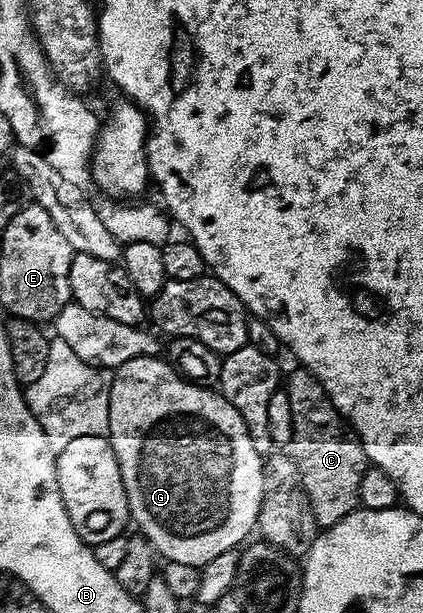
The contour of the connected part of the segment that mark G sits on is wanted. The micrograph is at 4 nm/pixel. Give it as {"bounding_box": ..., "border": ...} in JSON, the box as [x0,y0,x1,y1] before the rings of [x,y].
{"bounding_box":[106,356,264,567],"border":[[[162,356],[134,357],[129,359],[129,363],[114,370],[109,395],[109,427],[106,436],[117,455],[121,479],[125,483],[127,506],[131,508],[130,520],[134,524],[135,521],[139,524],[138,532],[147,538],[147,542],[155,548],[156,554],[160,558],[202,567],[205,563],[209,563],[209,559],[217,559],[217,555],[221,555],[221,551],[229,551],[242,546],[252,536],[250,533],[253,533],[259,524],[259,512],[263,498],[264,458],[257,451],[257,447],[253,447],[253,439],[249,435],[241,415],[218,392],[180,377]]]}

